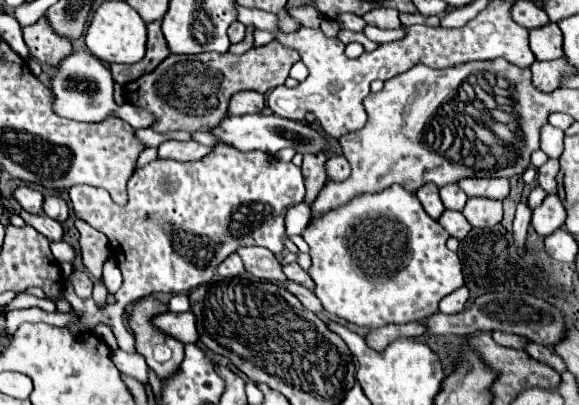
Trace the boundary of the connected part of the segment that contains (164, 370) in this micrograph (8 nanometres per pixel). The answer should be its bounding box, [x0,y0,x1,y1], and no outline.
[129,297,185,379]

